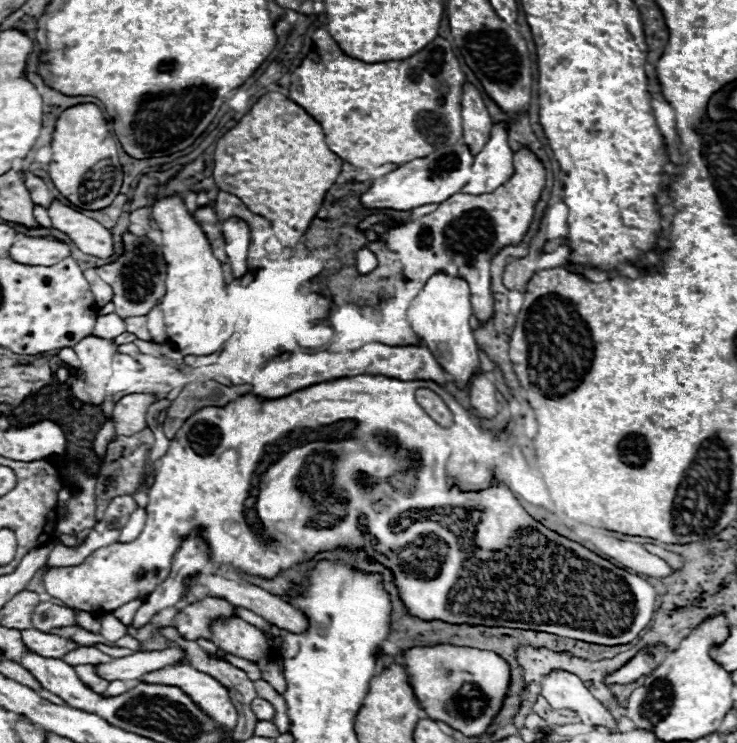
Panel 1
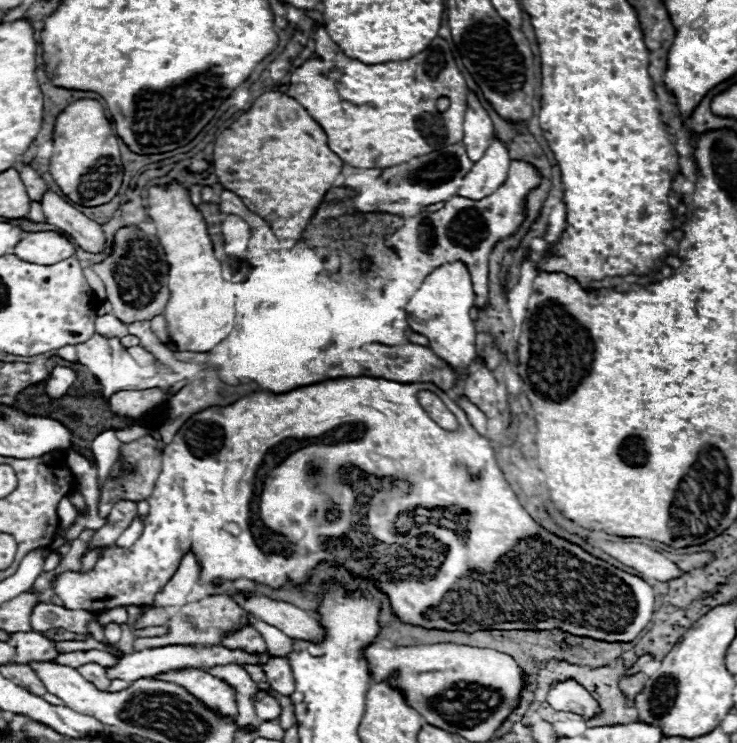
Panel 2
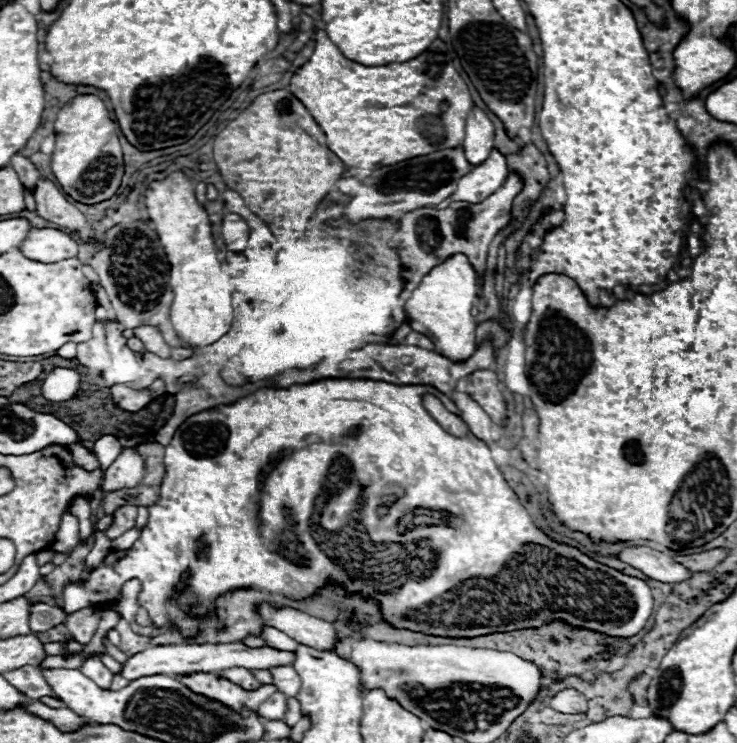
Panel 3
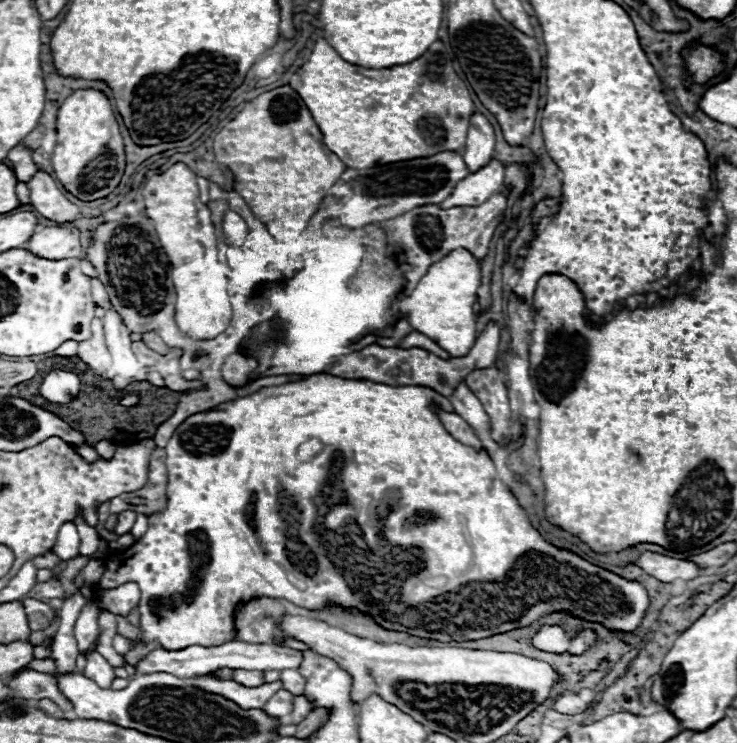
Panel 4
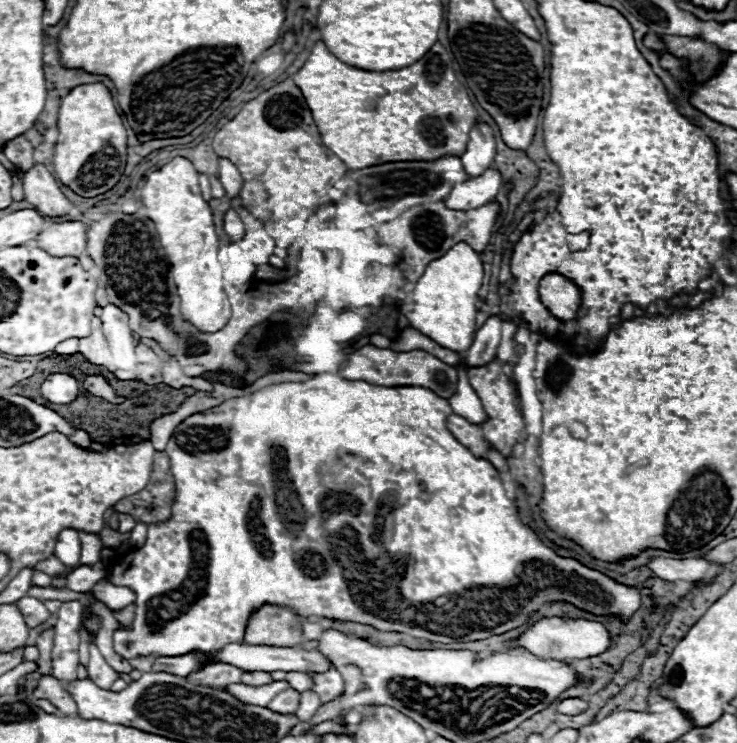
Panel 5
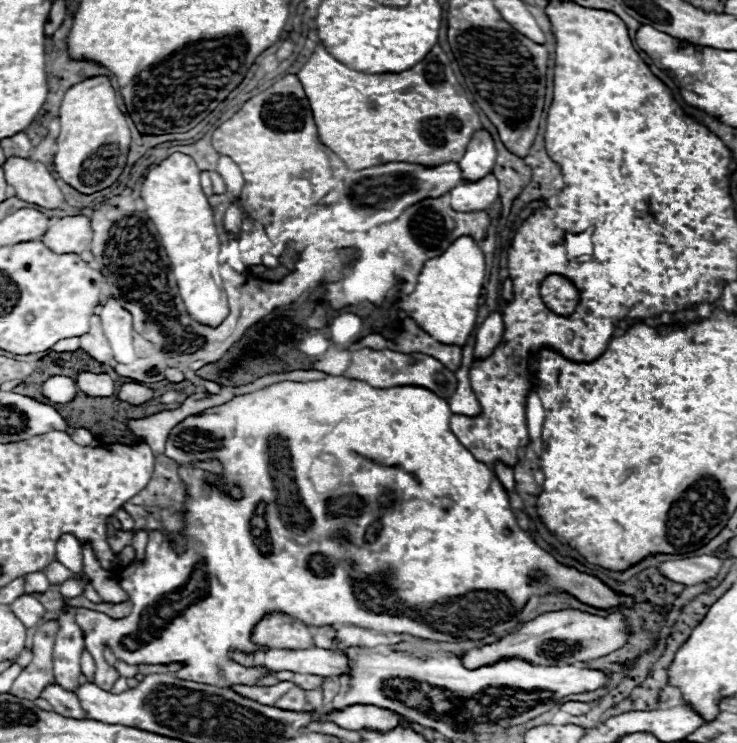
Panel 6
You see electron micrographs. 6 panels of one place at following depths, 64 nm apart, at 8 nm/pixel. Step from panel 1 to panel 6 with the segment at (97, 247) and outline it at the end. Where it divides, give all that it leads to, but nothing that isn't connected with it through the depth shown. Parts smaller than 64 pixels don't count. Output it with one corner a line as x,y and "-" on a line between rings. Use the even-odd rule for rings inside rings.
10,156
2,164
6,184
14,188
16,196
24,202
38,204
42,208
60,208
64,196
54,180
54,176
46,170
42,162
30,158

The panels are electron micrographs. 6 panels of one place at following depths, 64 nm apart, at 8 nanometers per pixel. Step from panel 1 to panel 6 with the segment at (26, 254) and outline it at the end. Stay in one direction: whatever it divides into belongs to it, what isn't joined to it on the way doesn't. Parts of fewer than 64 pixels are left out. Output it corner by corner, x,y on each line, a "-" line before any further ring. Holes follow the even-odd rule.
88,216
58,218
42,236
42,242
56,254
80,254
90,248
90,240
92,220

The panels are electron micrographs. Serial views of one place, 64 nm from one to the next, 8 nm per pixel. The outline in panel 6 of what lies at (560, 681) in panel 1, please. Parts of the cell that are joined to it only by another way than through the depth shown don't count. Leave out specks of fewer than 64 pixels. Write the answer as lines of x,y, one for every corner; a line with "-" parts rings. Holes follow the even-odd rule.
566,702
560,706
562,712
568,712
572,716
580,716
580,714
586,714
590,710
590,704
584,704
584,702

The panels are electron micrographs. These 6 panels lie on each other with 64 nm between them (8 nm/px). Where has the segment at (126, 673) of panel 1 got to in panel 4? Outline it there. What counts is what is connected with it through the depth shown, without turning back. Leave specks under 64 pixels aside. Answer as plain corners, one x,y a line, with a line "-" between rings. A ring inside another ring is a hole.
226,642
222,646
190,646
178,652
166,652
166,650
152,650
138,666
138,674
152,674
152,672
168,672
178,678
196,678
202,674
210,674
218,668
234,668
234,670
298,670
304,656
300,650
292,650
286,646
274,646
274,644
246,644
246,642

